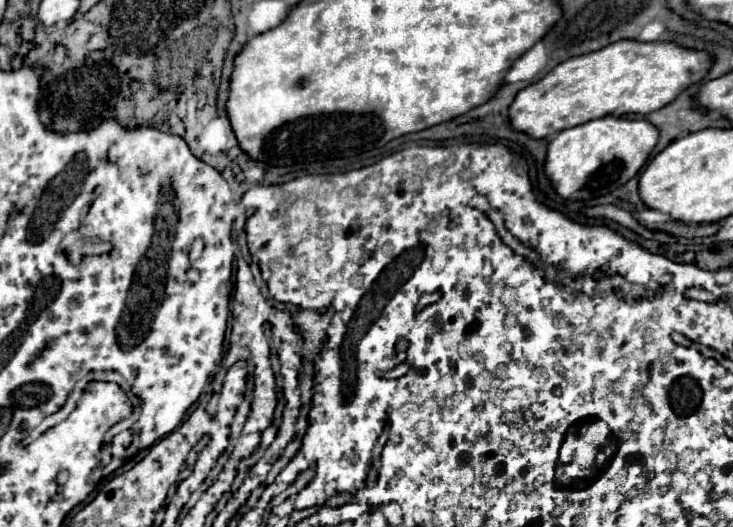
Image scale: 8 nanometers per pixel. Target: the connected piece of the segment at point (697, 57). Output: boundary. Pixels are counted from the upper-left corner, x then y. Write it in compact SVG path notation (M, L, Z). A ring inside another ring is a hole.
M617 41L599 51L567 59L537 83L521 89L507 113L509 127L533 139L549 139L563 129L607 115L647 115L671 103L681 89L701 81L709 67L711 57L705 51L691 51L665 41Z

